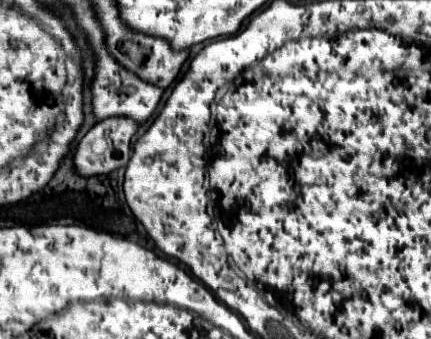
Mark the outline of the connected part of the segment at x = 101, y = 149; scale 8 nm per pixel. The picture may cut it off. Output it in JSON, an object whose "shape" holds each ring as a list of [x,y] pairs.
{"shape":[[[114,117],[114,119],[106,119],[96,123],[78,143],[76,153],[72,157],[74,161],[74,171],[80,177],[94,177],[94,175],[108,175],[114,169],[126,167],[128,159],[130,159],[130,139],[136,133],[138,125],[130,119],[124,117]]]}

